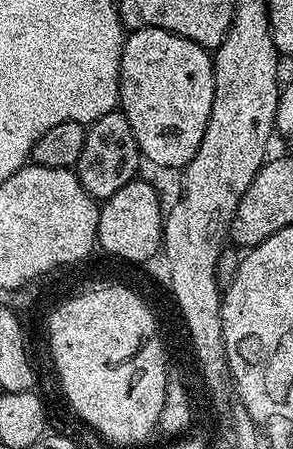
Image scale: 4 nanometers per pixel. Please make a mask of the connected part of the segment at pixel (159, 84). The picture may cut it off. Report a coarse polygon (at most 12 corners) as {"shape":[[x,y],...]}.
{"shape":[[130,31],[118,102],[141,158],[181,169],[212,113],[211,52]]}

